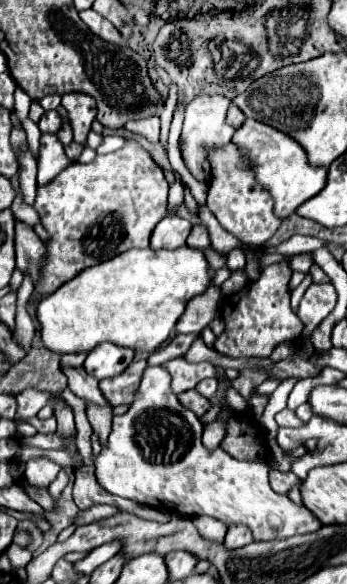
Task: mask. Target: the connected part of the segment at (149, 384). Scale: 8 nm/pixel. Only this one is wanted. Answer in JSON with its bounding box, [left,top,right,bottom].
[95,366,321,542]

